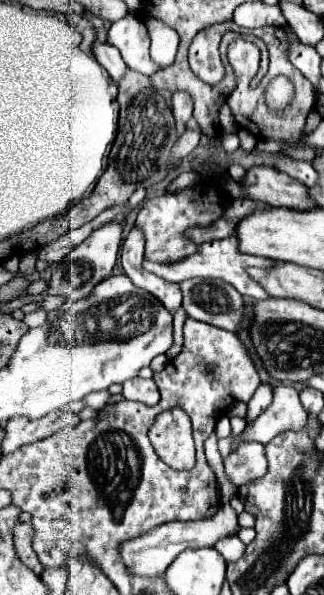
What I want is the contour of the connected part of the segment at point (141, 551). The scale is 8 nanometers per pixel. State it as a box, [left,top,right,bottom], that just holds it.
[121,504,239,576]

